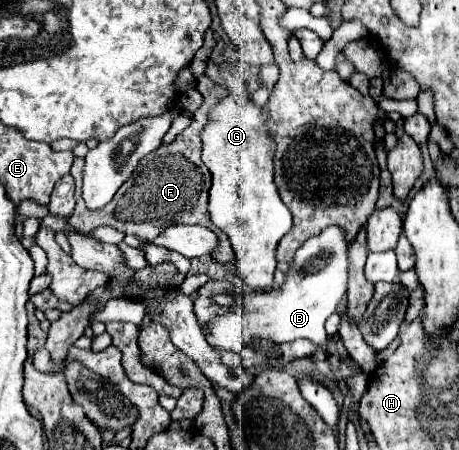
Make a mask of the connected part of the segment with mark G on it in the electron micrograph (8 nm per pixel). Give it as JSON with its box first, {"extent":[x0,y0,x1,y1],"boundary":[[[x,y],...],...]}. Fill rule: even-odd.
{"extent":[201,67,293,291],"boundary":[[[223,67],[223,79],[229,95],[211,109],[209,123],[201,133],[201,161],[207,165],[213,181],[209,189],[209,217],[233,245],[237,275],[247,287],[263,291],[273,283],[277,269],[275,247],[293,227],[293,217],[273,181],[275,141],[265,129],[263,109],[251,101],[251,95],[233,67]]]}

